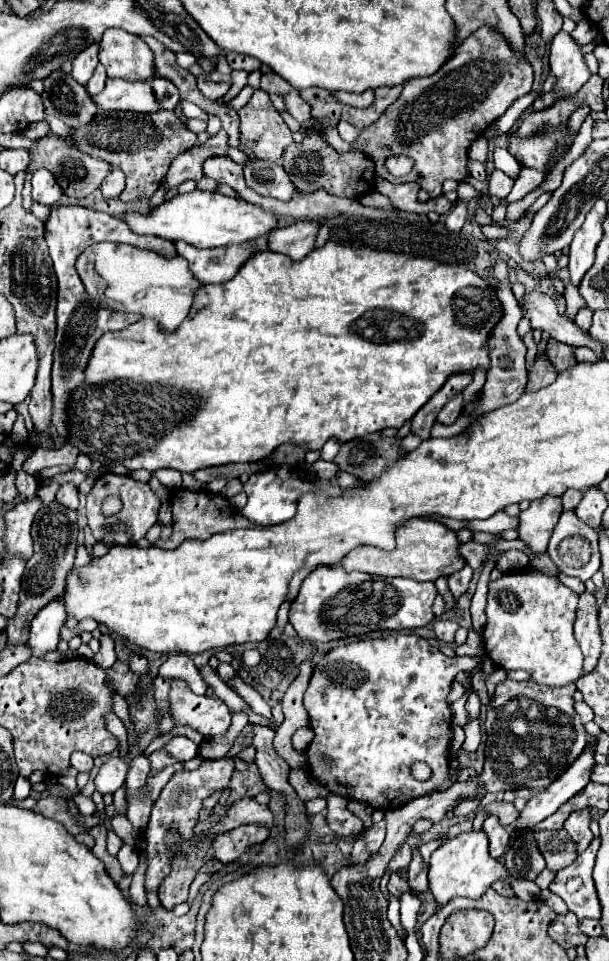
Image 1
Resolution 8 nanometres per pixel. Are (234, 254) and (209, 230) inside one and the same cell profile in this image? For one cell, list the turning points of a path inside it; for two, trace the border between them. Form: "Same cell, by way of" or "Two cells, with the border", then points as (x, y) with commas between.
Two cells, with the border (174, 242), (181, 240), (189, 245), (193, 245), (193, 247), (208, 249), (254, 240)

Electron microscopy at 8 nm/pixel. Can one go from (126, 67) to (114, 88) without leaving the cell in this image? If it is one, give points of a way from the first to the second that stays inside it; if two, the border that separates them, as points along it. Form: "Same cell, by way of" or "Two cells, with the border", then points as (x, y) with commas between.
Two cells, with the border (108, 78), (119, 78), (132, 81), (142, 80), (144, 82), (151, 82)

